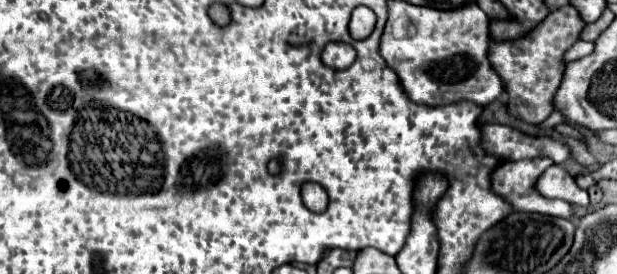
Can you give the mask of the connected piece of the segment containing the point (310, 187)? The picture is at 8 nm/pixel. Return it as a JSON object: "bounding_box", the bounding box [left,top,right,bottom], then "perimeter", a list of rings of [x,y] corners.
{"bounding_box":[303,182,329,212],"perimeter":[[[307,182],[303,184],[303,202],[305,206],[311,210],[311,212],[325,212],[327,210],[327,204],[329,204],[329,196],[327,192],[319,186],[319,184],[313,184],[313,182]]]}

